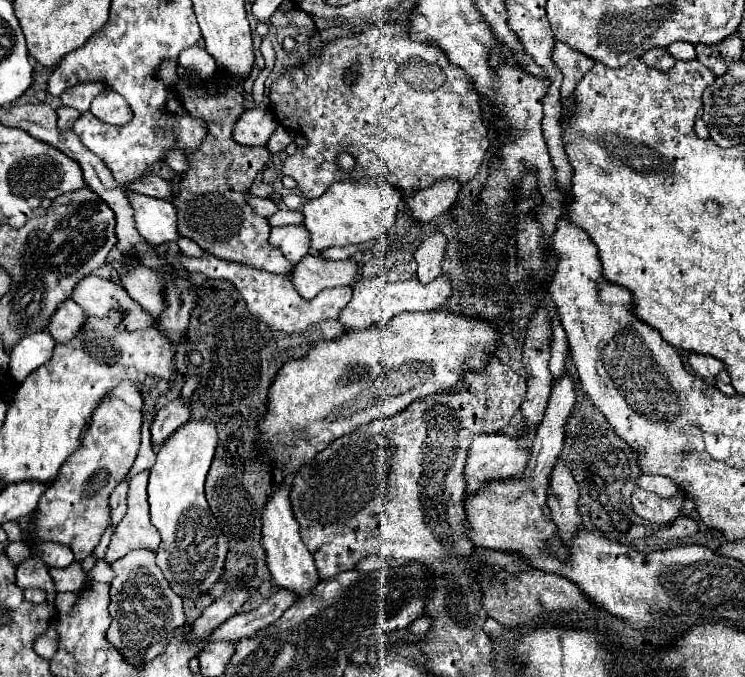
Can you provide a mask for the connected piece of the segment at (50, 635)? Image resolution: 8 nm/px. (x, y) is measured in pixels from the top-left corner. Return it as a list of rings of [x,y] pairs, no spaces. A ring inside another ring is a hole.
[[[53,619],[53,621],[49,623],[49,629],[43,633],[43,637],[39,637],[39,639],[35,641],[37,653],[39,653],[41,657],[45,657],[45,659],[51,659],[53,653],[57,651],[57,633],[55,633],[55,627],[57,627],[57,621]]]

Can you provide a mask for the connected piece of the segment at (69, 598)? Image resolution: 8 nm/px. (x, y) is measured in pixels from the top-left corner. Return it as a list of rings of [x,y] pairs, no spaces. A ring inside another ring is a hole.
[[[59,593],[59,595],[57,595],[57,599],[55,599],[57,609],[59,609],[59,611],[63,611],[63,613],[71,611],[71,607],[73,607],[75,599],[77,599],[77,593]]]

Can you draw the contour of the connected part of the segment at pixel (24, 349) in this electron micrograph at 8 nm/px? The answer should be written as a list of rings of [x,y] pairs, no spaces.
[[[47,331],[31,333],[23,337],[15,347],[11,349],[9,357],[9,373],[15,381],[23,381],[29,373],[33,373],[37,367],[41,367],[53,353],[55,341]]]

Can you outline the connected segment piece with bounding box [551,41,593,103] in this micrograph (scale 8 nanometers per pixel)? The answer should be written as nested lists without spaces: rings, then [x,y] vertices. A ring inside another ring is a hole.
[[[561,41],[555,43],[553,51],[551,51],[551,59],[553,63],[561,69],[563,73],[563,85],[561,85],[561,97],[567,103],[575,85],[579,83],[579,79],[593,67],[591,57],[571,49],[569,45],[563,45]]]

